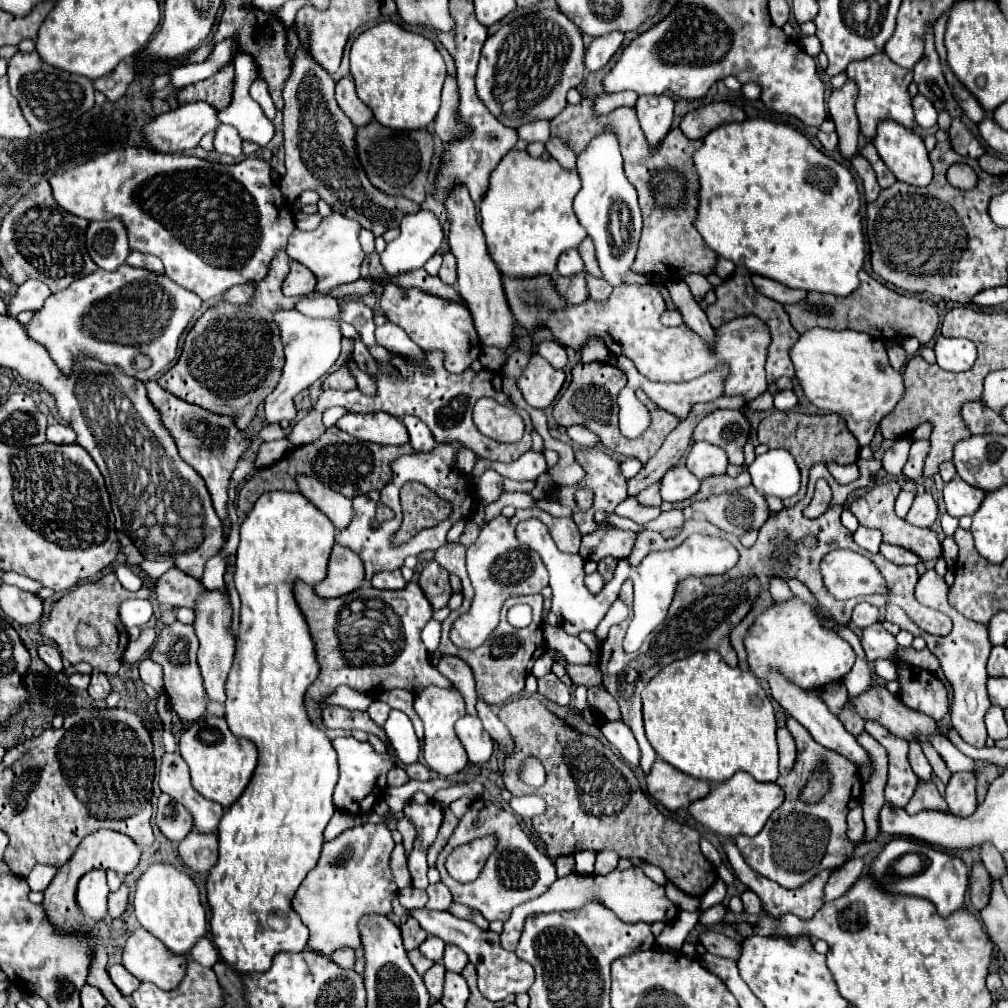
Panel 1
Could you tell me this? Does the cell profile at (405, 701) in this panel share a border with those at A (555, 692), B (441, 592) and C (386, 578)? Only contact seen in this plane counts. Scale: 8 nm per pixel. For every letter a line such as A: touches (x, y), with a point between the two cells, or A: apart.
A: apart
B: apart
C: apart

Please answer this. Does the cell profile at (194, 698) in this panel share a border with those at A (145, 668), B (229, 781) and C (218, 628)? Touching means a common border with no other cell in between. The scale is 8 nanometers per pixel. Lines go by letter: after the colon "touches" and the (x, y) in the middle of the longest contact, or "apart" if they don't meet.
A: touches (161, 668)
B: touches (196, 718)
C: touches (197, 662)

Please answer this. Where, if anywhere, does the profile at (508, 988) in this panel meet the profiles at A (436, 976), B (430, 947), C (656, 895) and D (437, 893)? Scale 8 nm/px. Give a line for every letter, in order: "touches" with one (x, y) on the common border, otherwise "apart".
A: apart
B: touches (438, 937)
C: touches (502, 946)
D: touches (436, 910)

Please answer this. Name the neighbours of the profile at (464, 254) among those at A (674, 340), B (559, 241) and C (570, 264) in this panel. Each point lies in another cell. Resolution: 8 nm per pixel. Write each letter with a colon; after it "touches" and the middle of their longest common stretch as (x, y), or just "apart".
A: touches (507, 299)
B: touches (488, 252)
C: apart

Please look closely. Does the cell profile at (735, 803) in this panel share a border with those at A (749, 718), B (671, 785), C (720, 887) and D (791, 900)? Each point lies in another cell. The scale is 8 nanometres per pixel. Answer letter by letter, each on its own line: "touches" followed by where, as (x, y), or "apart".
A: touches (746, 773)
B: touches (700, 797)
C: apart
D: touches (726, 837)

